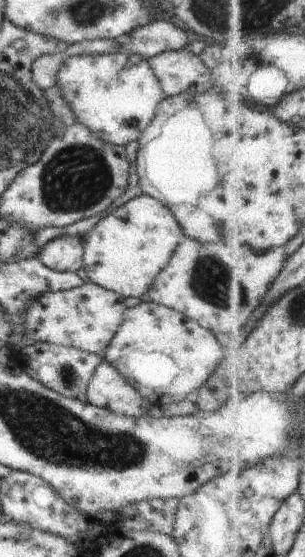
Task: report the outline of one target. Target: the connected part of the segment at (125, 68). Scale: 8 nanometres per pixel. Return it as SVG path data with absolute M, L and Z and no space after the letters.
M132 52L70 56L58 68L56 78L55 86L60 89L76 120L86 125L102 141L125 147L128 143L137 141L144 133L148 124L156 116L159 104L166 97L147 58Z

